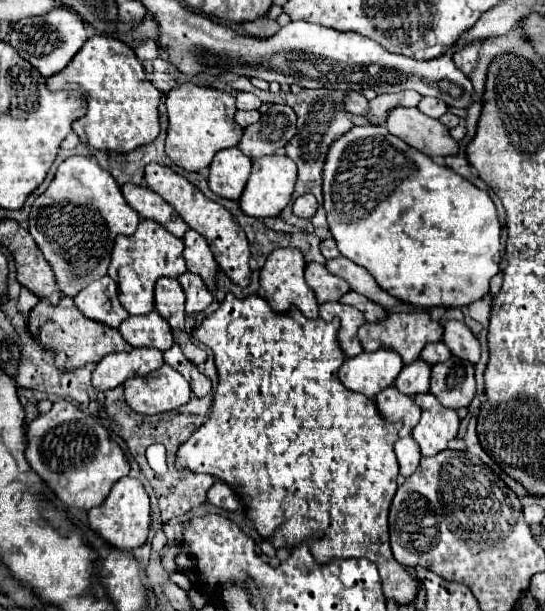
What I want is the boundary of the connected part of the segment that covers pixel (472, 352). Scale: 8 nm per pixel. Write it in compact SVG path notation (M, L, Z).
M456 320L446 322L442 342L458 358L464 358L472 364L480 360L480 342L464 322L456 322Z

